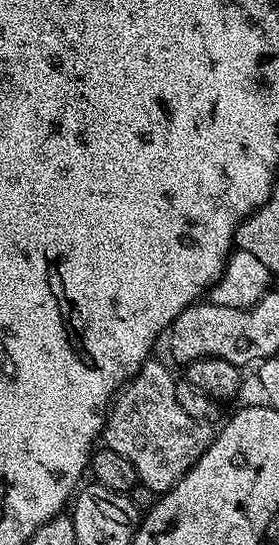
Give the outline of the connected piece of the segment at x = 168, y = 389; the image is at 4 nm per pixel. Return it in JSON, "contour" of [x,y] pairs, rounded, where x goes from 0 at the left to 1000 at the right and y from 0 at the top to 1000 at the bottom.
{"contour":[[[556,664],[513,666],[491,686],[427,712],[384,756],[362,806],[366,811],[384,811],[373,813],[380,826],[434,831],[448,846],[477,851],[502,886],[559,905],[581,905],[606,899],[735,831],[763,804],[763,783],[756,776],[692,772],[692,765],[677,765],[677,758],[663,758],[663,750],[634,743],[631,690],[613,690],[613,681],[591,668]]]}

